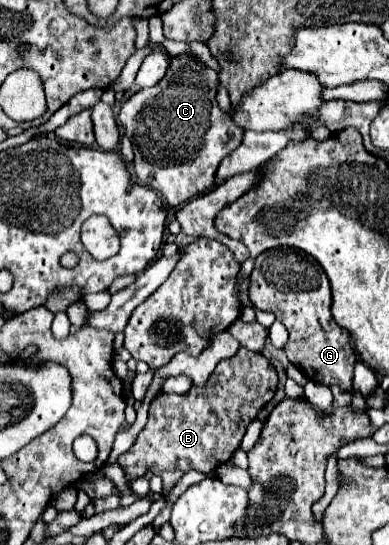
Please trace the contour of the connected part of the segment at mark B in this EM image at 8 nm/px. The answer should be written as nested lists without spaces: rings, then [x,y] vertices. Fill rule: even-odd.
[[[239,349],[231,357],[231,369],[215,369],[205,385],[201,387],[193,385],[183,395],[159,393],[149,405],[147,425],[137,435],[133,447],[127,453],[123,453],[117,459],[117,463],[125,469],[129,479],[143,477],[147,471],[159,475],[163,479],[163,495],[167,495],[167,491],[171,491],[189,469],[209,473],[215,471],[219,465],[227,463],[235,453],[235,449],[239,447],[239,441],[245,435],[247,425],[273,399],[275,389],[277,389],[277,373],[271,361],[261,353]]]

